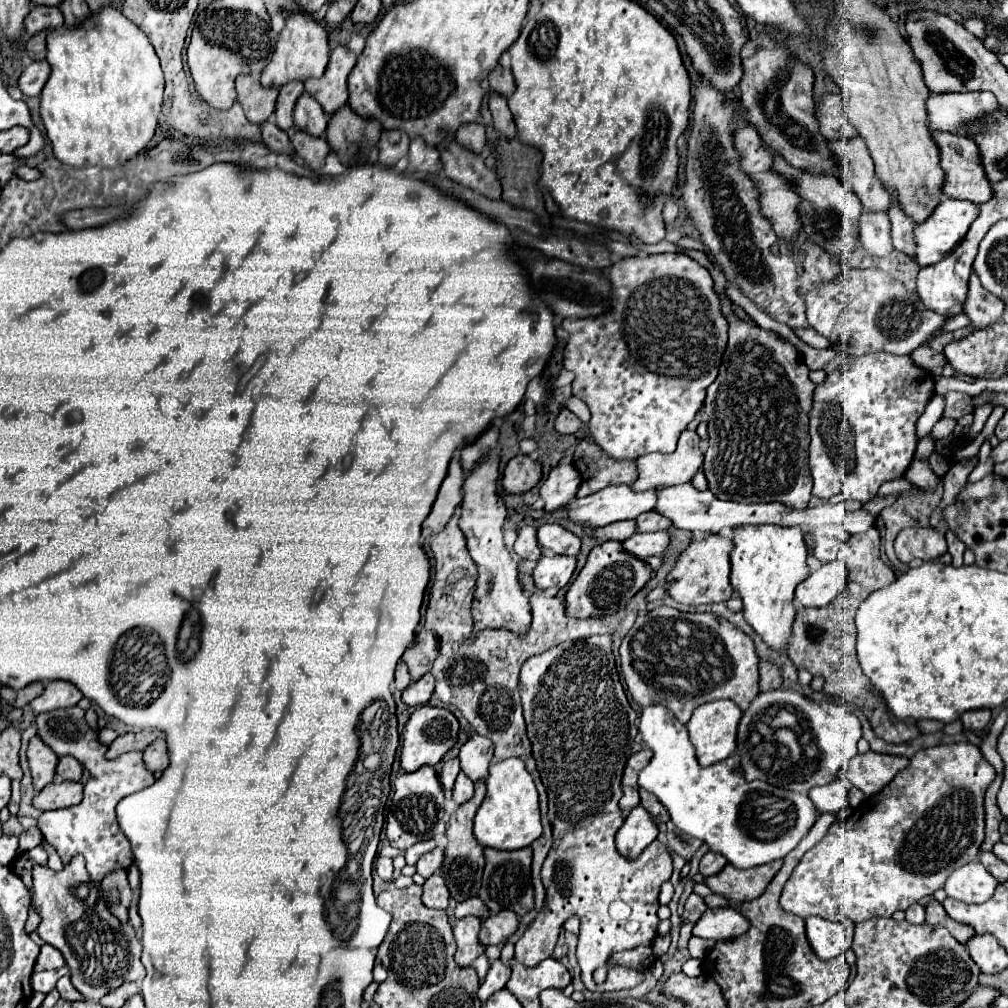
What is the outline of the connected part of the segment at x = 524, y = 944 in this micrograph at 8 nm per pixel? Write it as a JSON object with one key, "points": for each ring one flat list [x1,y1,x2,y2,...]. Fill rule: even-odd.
{"points":[[595,635,585,641,565,641,523,663,519,673,519,689,523,701,523,713,527,723,527,737,533,745,533,757,537,771,547,787,549,795,549,821,553,825,553,847,543,863,541,877,547,891,545,909,527,927,523,937,515,943,515,961,527,967,539,965,551,957,555,941,563,927,563,917,579,915,581,919,581,971,583,983,589,991,605,993,615,989,631,989,643,981,643,973,631,967,611,967,609,959,615,951,633,949,639,945,653,945,657,937,657,909,659,887,671,877,673,865,667,847,659,841,651,843,635,861,627,861,615,849,615,833,623,825,625,817,619,809,621,777,631,755,631,745,637,735,637,713,627,701,619,673,615,669,611,635],[597,967,607,967,607,979,603,985,595,985,591,973]]}

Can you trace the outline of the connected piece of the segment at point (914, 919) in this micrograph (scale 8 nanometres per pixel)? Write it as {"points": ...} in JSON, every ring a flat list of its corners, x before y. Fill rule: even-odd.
{"points":[[915,903,915,905,911,905,907,911,905,911,905,919,909,921,909,923,915,923,915,925,921,925,921,923,925,923,925,907,923,905,919,905,919,903]]}

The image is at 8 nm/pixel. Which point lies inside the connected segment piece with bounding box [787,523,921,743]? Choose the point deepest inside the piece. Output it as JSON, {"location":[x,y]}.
{"location":[823,642]}

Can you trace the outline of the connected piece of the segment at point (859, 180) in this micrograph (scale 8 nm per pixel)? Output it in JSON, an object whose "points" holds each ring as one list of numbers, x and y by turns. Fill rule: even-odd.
{"points":[[861,137,841,139,829,141,829,147,841,163,841,179,855,191,863,207,871,213,887,213,887,205,891,205,891,195,873,173,873,161,867,153,865,141]]}

